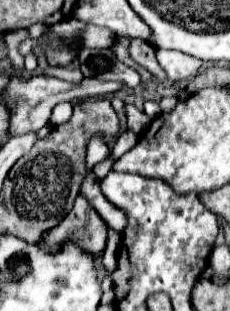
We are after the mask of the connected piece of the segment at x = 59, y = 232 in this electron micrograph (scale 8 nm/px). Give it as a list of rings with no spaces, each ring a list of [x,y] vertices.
[[[83,194],[77,196],[73,210],[65,216],[65,220],[49,230],[41,242],[45,244],[59,244],[65,240],[77,240],[81,248],[87,252],[95,252],[95,256],[105,248],[107,242],[107,224],[103,218],[91,208]]]

